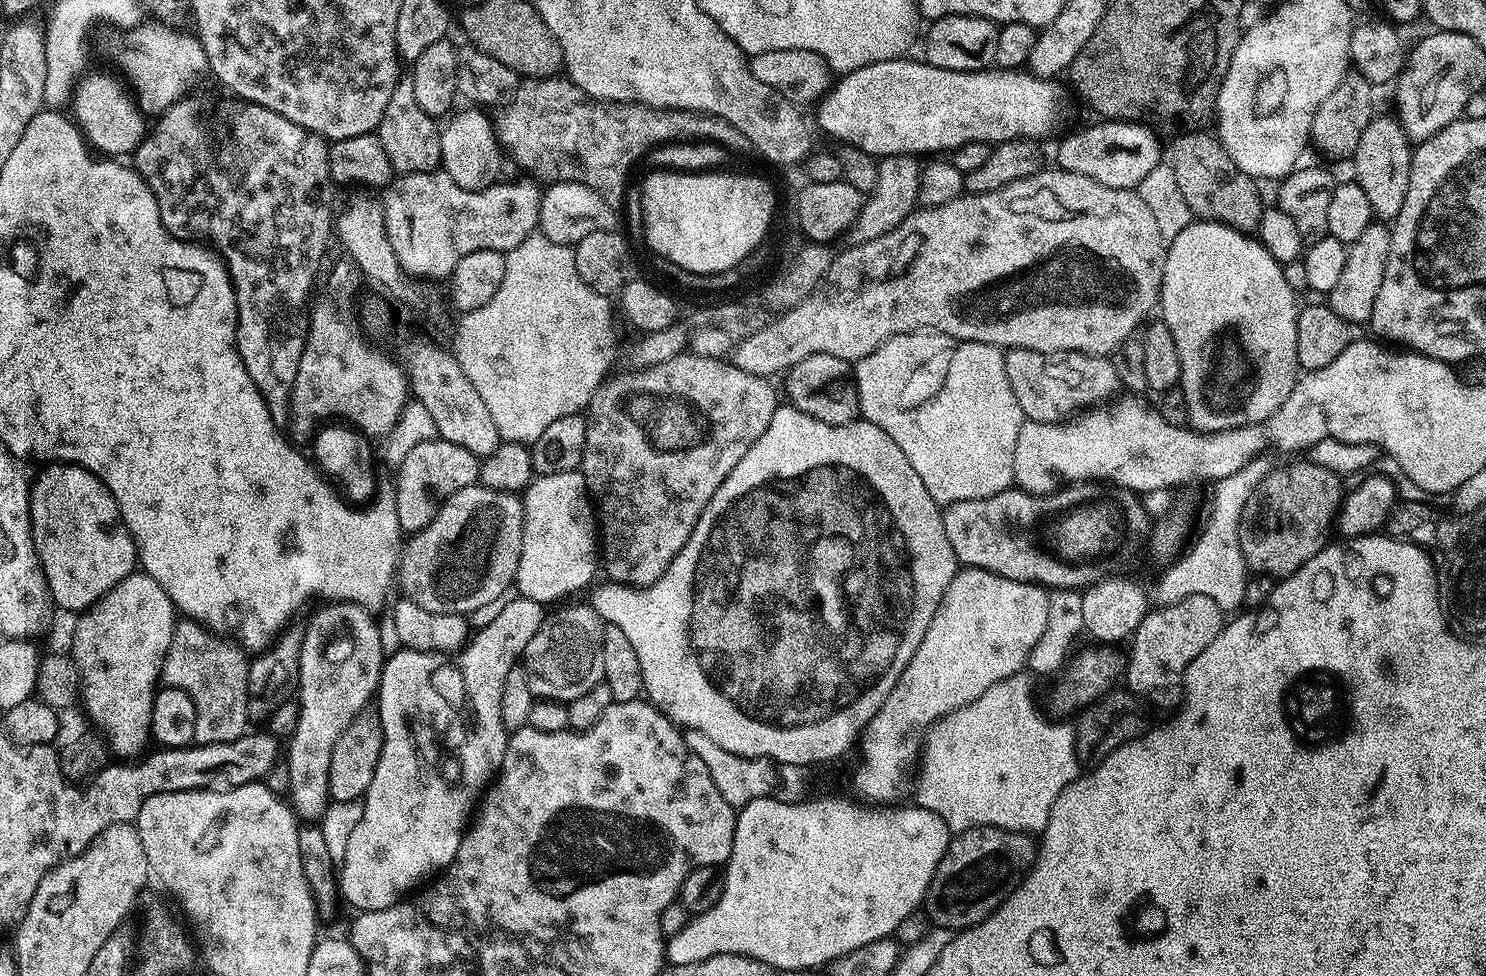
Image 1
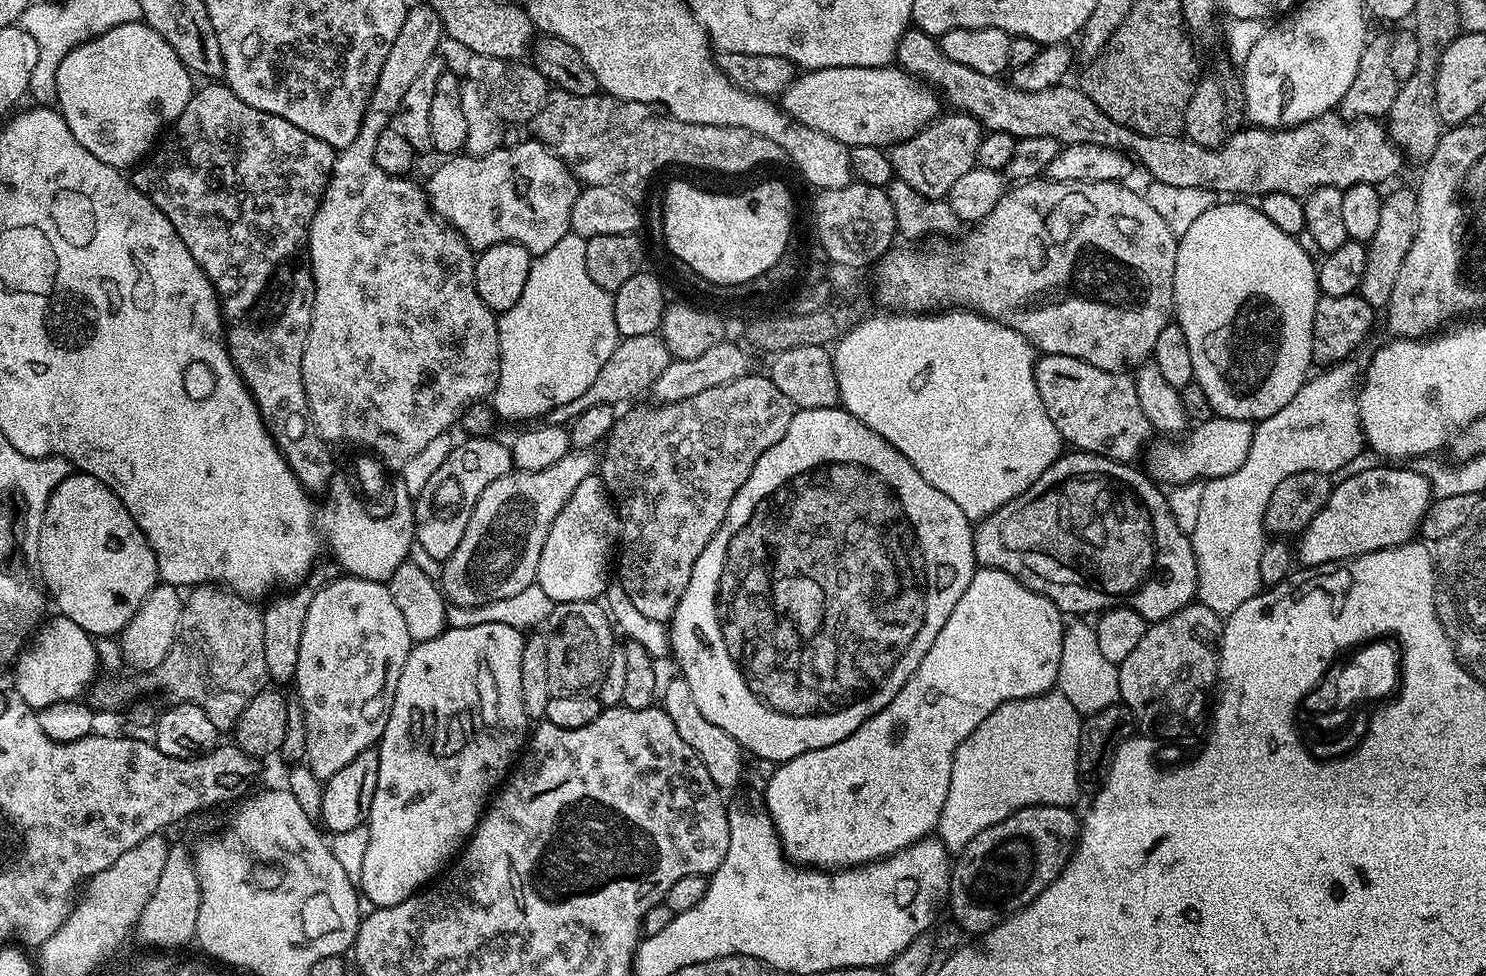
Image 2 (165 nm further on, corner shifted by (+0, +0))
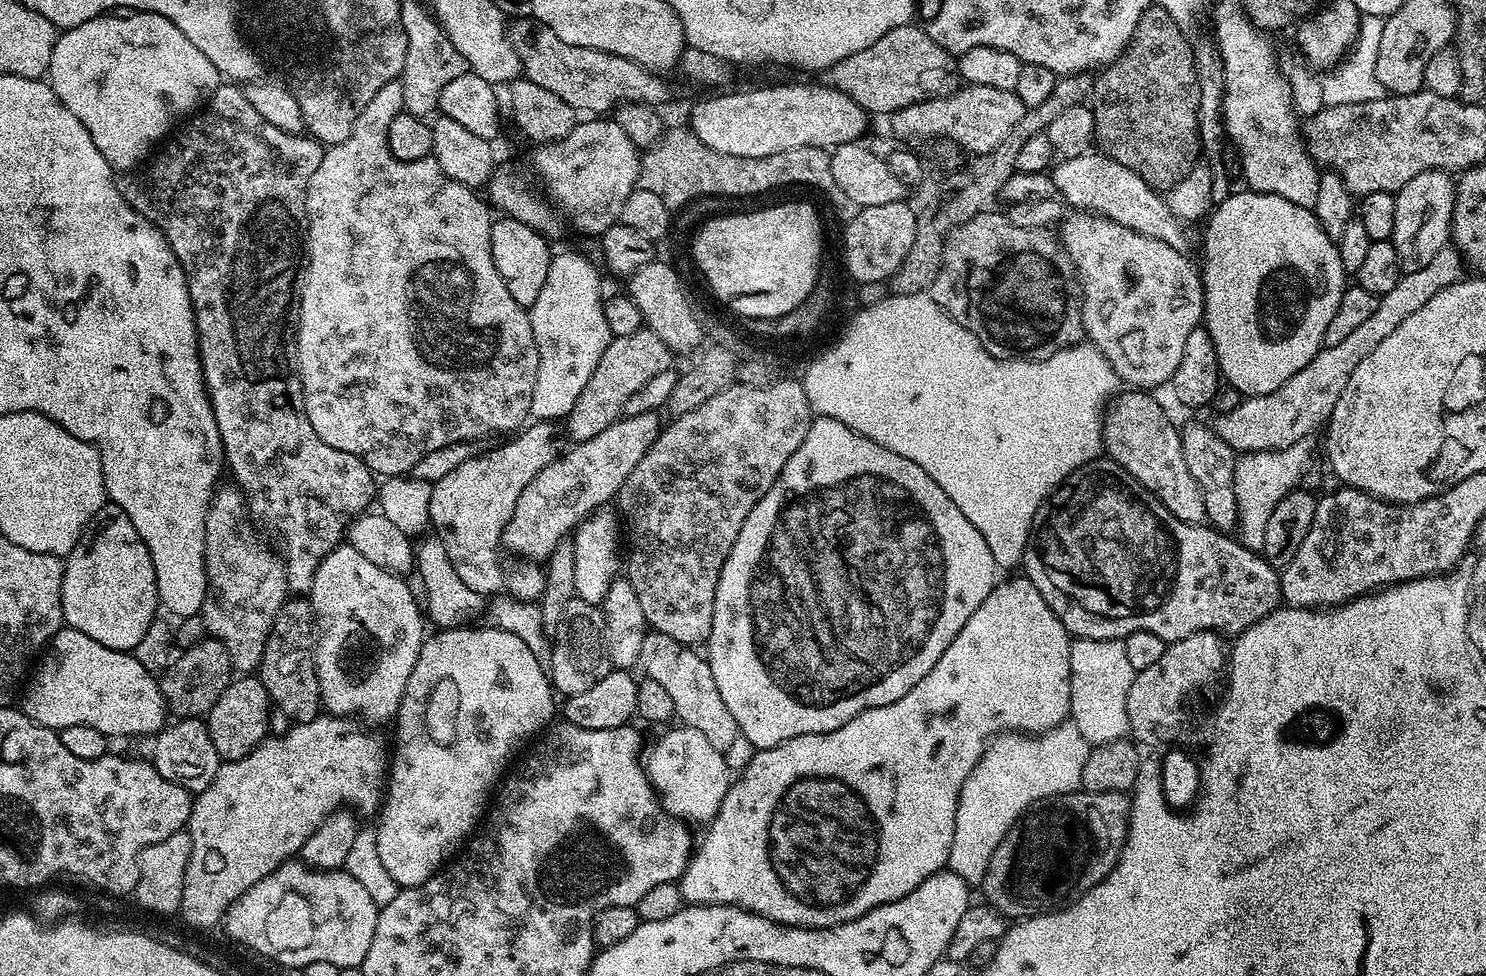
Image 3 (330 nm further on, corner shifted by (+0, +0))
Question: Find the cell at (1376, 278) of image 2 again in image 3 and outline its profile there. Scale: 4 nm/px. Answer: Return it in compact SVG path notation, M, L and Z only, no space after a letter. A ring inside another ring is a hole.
M1430 170L1426 174L1418 174L1418 178L1410 178L1406 186L1395 193L1394 234L1391 242L1394 250L1398 250L1400 267L1404 272L1422 270L1438 250L1449 243L1452 234L1452 211L1456 201L1456 186L1453 177L1447 172Z

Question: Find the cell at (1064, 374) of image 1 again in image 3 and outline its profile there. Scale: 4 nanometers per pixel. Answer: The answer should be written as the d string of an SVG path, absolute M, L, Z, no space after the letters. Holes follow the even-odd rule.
M1124 390L1112 397L1104 409L1104 452L1107 459L1113 460L1122 470L1126 470L1143 488L1150 490L1174 518L1187 524L1198 524L1205 519L1202 490L1198 490L1198 482L1194 482L1190 470L1186 470L1186 458L1182 458L1180 428L1172 425L1168 412L1155 400L1155 395L1144 390Z

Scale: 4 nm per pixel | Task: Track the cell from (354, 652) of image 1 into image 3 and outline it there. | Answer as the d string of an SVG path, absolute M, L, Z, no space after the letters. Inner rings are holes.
M344 542L320 561L310 603L316 622L314 655L323 711L359 718L369 725L391 721L426 639L422 608L415 604L405 577L379 569Z

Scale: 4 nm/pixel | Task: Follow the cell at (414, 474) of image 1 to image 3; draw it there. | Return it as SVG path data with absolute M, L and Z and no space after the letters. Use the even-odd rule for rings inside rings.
M552 422L529 423L519 434L505 439L508 440L505 444L500 444L497 448L489 447L480 456L470 458L434 484L436 497L429 506L429 521L434 522L434 526L436 522L435 535L446 546L446 554L450 554L454 570L458 570L458 578L462 578L462 582L466 582L466 586L470 586L470 590L474 590L479 596L492 598L497 594L507 594L515 600L539 601L544 589L544 568L536 562L517 562L515 559L505 558L501 552L500 539L514 514L518 494L522 494L522 490L526 490L526 486L530 486L537 474L546 470L546 466L550 466L550 462L561 451L562 445L556 428L557 425Z

